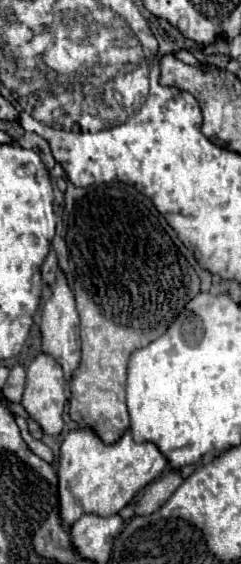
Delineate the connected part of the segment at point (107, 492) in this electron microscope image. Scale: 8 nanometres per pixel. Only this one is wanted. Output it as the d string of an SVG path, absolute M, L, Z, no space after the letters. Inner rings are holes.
M92 430L70 432L60 446L58 460L58 500L60 500L60 520L70 528L80 516L88 512L100 512L100 516L118 514L138 490L150 484L156 476L166 470L168 462L160 450L150 444L136 444L126 432L116 444L104 444Z

